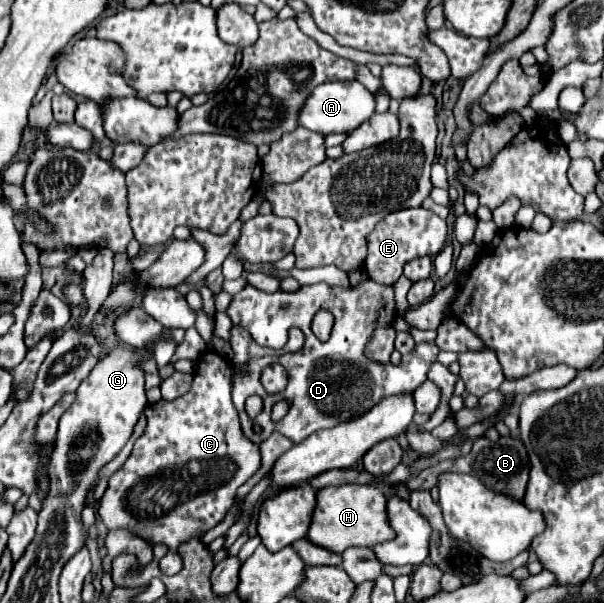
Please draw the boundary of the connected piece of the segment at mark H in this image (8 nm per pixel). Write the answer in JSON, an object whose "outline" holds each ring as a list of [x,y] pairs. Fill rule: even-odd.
{"outline":[[[340,485],[316,491],[312,521],[306,535],[312,543],[334,553],[344,553],[348,547],[374,547],[394,537],[386,521],[386,495],[376,485]]]}

